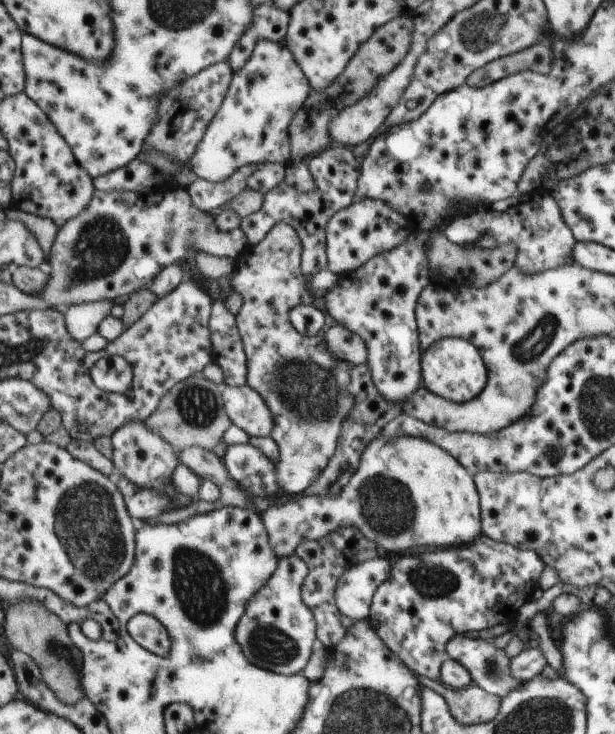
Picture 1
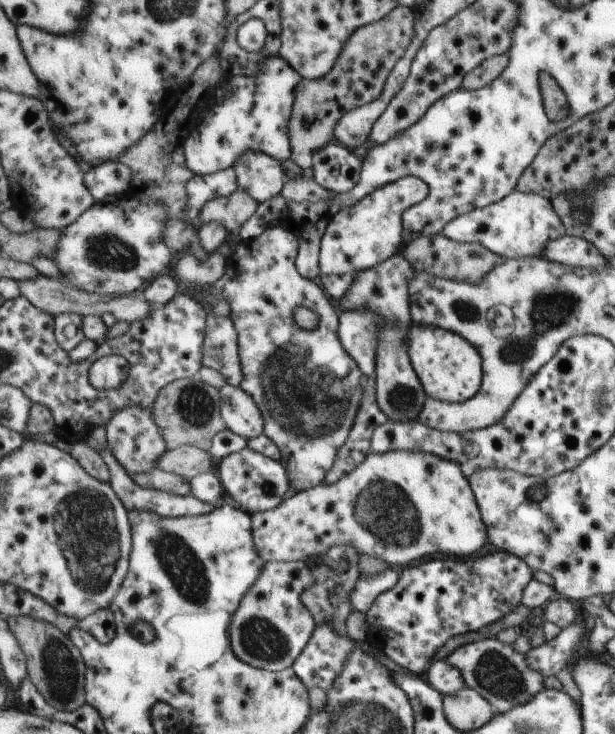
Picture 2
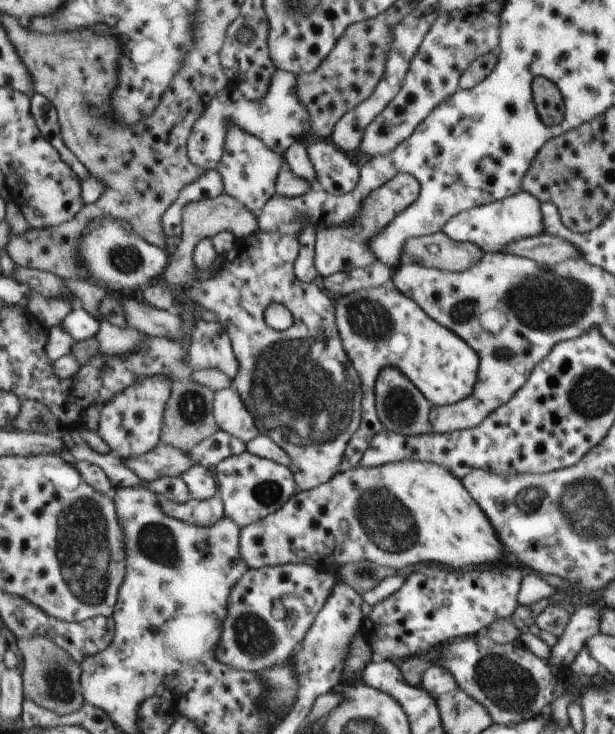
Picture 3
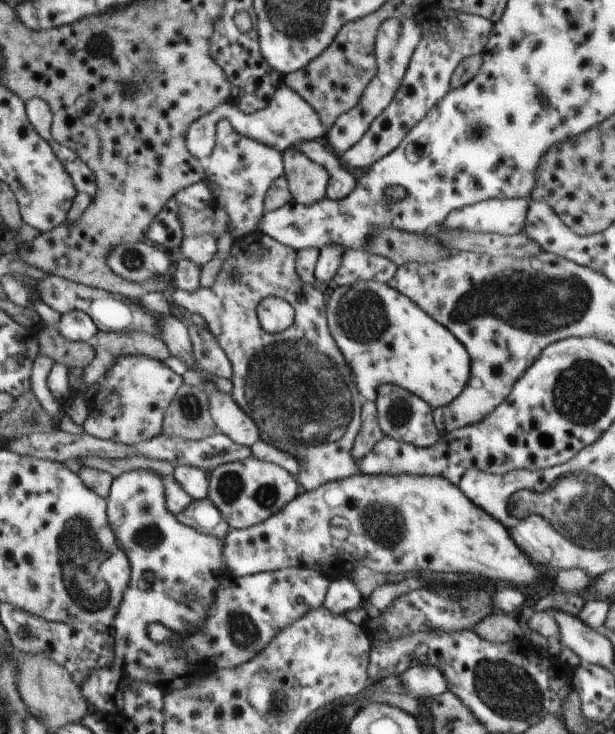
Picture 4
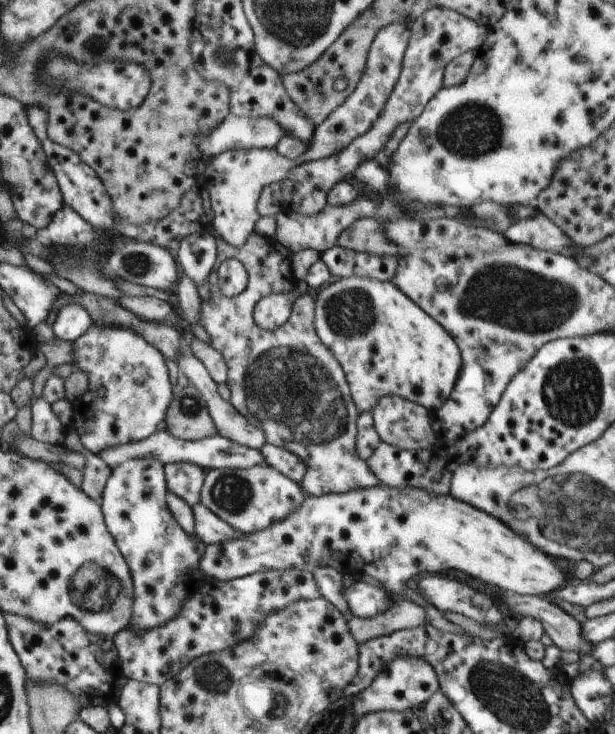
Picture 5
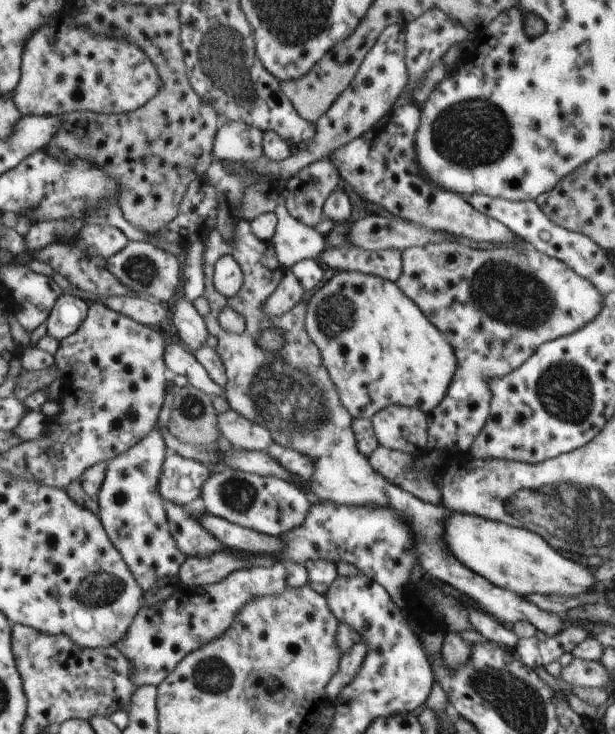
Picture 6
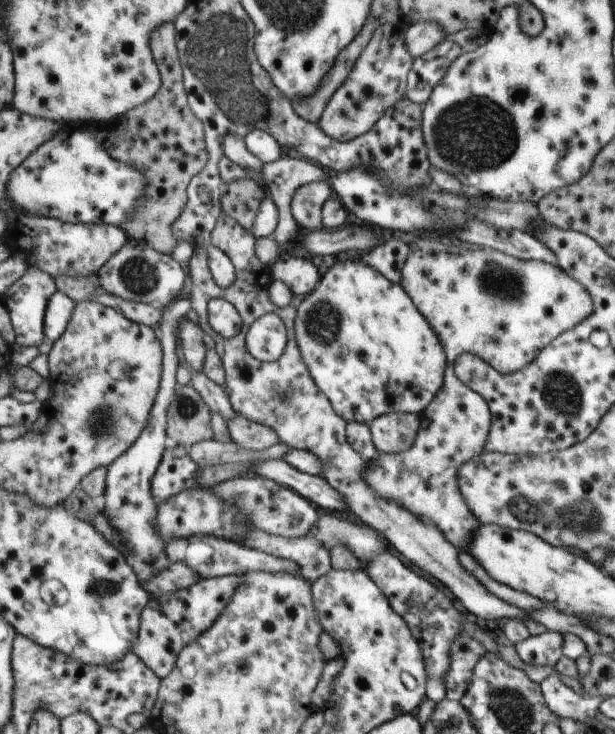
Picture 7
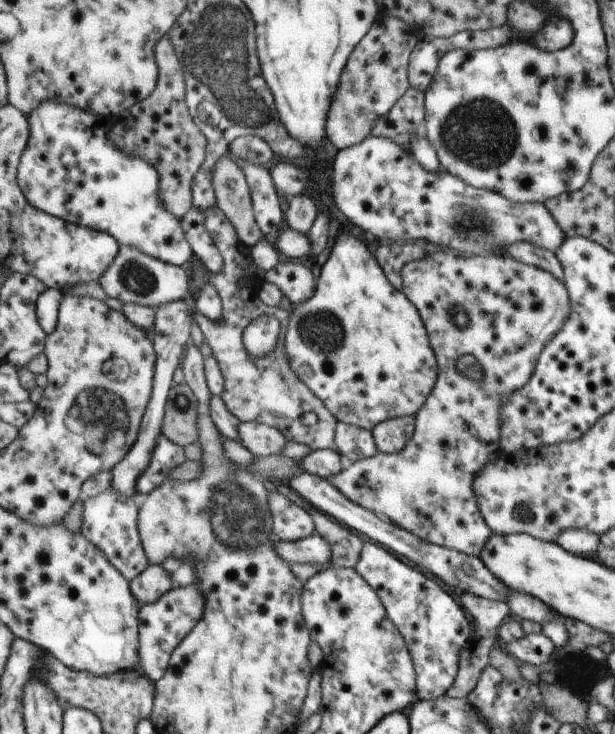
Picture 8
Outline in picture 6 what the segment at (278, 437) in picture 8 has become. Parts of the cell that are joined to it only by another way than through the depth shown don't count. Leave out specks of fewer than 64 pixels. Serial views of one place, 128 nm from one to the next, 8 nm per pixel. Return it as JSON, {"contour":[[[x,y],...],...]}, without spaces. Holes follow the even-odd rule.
{"contour":[[[228,409],[217,415],[220,438],[225,438],[235,448],[266,453],[273,442],[266,427],[255,424]]]}

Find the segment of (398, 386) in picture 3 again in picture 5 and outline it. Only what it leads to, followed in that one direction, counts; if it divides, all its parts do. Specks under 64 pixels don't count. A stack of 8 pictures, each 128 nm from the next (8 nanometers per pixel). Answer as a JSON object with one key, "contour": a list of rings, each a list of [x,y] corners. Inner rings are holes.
{"contour":[[[397,394],[379,398],[378,404],[370,410],[373,415],[374,428],[381,442],[397,446],[401,450],[427,451],[435,444],[435,434],[430,425],[432,413],[419,403],[401,398]]]}

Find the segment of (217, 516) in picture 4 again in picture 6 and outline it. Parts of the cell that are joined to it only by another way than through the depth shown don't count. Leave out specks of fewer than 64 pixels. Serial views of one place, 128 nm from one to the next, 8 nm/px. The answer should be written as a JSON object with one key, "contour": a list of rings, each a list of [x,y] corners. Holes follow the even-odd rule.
{"contour":[[[207,512],[202,514],[199,522],[205,532],[209,532],[219,544],[230,549],[253,554],[277,555],[285,548],[285,544],[279,540],[279,537],[259,534],[255,530],[237,526],[235,523],[227,522],[227,519]]]}

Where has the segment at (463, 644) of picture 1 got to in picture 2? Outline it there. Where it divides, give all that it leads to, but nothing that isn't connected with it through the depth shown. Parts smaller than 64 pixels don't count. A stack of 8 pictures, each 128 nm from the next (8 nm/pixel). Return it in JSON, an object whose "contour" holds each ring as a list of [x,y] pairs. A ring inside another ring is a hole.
{"contour":[[[492,637],[487,638],[487,640],[473,641],[456,647],[445,657],[445,660],[459,670],[459,674],[462,675],[463,682],[467,688],[471,688],[479,696],[483,696],[491,704],[494,713],[503,714],[503,712],[511,710],[513,706],[517,706],[517,704],[529,702],[531,698],[535,697],[535,694],[543,690],[543,675],[539,674],[536,670],[531,670],[531,667],[527,666],[526,658],[523,658],[523,656],[524,654],[513,650],[510,644],[497,642],[495,637]]]}

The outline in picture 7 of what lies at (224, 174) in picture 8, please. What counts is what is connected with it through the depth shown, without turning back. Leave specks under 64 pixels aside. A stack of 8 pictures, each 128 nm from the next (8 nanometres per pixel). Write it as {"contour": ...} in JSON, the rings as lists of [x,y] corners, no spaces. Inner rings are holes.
{"contour":[[[241,178],[223,187],[220,207],[223,214],[233,218],[245,230],[250,230],[265,196],[265,188],[253,179]]]}

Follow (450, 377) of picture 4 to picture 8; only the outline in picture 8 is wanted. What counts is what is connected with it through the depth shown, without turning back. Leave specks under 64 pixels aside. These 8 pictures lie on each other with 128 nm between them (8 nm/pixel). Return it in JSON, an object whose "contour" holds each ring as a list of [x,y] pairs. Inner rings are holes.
{"contour":[[[344,232],[334,234],[329,244],[331,244],[331,252],[329,252],[325,263],[320,267],[314,296],[299,304],[299,306],[295,306],[290,313],[290,320],[285,331],[287,364],[289,364],[291,372],[299,378],[299,382],[303,382],[313,394],[322,400],[327,410],[334,415],[337,421],[371,431],[373,426],[379,425],[379,422],[387,419],[413,416],[423,406],[427,395],[435,384],[435,380],[437,380],[437,362],[435,362],[433,350],[429,346],[427,332],[425,332],[417,309],[407,300],[402,291],[395,290],[391,286],[390,281],[383,274],[382,267],[378,265],[378,262],[375,262],[373,255],[369,253],[364,242],[361,242],[359,238],[355,238],[353,234]]]}

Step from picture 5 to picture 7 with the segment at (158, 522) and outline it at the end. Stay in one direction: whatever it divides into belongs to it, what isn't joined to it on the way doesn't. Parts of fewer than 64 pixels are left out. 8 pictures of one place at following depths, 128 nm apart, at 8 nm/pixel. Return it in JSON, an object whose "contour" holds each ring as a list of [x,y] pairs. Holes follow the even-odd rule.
{"contour":[[[184,298],[183,300],[178,300],[175,304],[163,309],[163,318],[160,322],[161,330],[161,342],[163,344],[163,376],[162,385],[159,389],[159,394],[157,397],[157,402],[155,402],[154,409],[151,410],[151,418],[147,422],[147,428],[143,430],[143,434],[139,437],[139,440],[125,453],[122,457],[119,457],[117,462],[108,466],[108,474],[106,478],[106,490],[105,490],[105,506],[104,514],[106,519],[111,522],[113,528],[119,530],[125,546],[129,548],[129,556],[126,557],[127,562],[131,565],[131,568],[138,574],[138,577],[142,582],[147,582],[151,578],[155,578],[159,572],[167,570],[169,566],[173,564],[167,556],[167,544],[161,540],[161,536],[157,534],[157,514],[159,514],[159,503],[155,499],[153,494],[153,484],[152,480],[155,476],[157,470],[159,470],[159,465],[163,462],[163,455],[166,453],[168,443],[170,439],[167,432],[168,427],[168,414],[170,413],[171,404],[173,404],[173,397],[175,392],[177,392],[177,370],[179,370],[179,354],[177,354],[177,348],[179,348],[180,337],[177,338],[177,332],[179,333],[179,326],[181,322],[187,318],[191,310],[191,300]]]}

